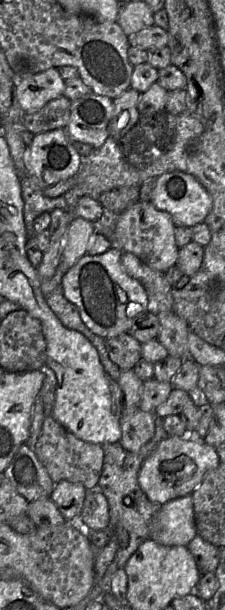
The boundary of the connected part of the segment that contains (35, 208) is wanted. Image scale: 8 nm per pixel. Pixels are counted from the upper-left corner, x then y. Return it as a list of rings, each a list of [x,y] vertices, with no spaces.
[[[21,176],[22,199],[24,201],[24,224],[28,237],[34,235],[34,220],[43,212],[51,212],[56,208],[68,210],[65,197],[49,198],[43,193],[31,176]]]

